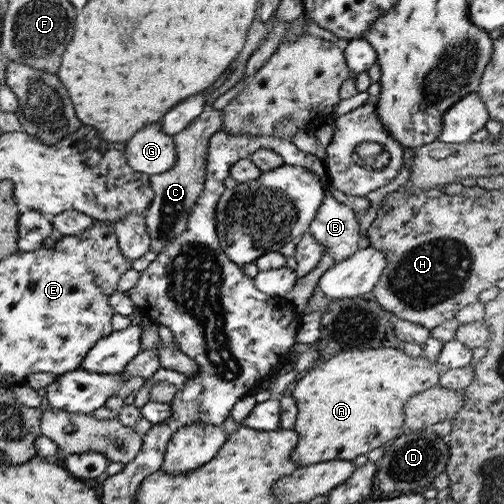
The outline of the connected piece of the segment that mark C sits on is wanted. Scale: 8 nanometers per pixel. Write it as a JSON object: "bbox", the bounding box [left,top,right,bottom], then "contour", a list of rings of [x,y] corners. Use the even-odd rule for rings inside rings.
{"bbox":[145,110,222,254],"contour":[[[204,110],[187,128],[173,136],[177,153],[176,163],[171,170],[149,175],[149,184],[154,192],[154,199],[146,210],[145,224],[150,235],[150,250],[157,254],[164,252],[164,247],[186,231],[190,209],[205,189],[207,173],[207,155],[210,138],[222,125],[222,110]]]}

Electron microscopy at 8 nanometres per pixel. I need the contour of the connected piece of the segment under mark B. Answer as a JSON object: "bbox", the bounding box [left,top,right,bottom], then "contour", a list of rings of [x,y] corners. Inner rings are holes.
{"bbox":[308,192,368,263],"contour":[[[328,192],[308,231],[335,263],[340,263],[368,245],[366,234],[360,233],[358,220],[349,203],[337,202]]]}

